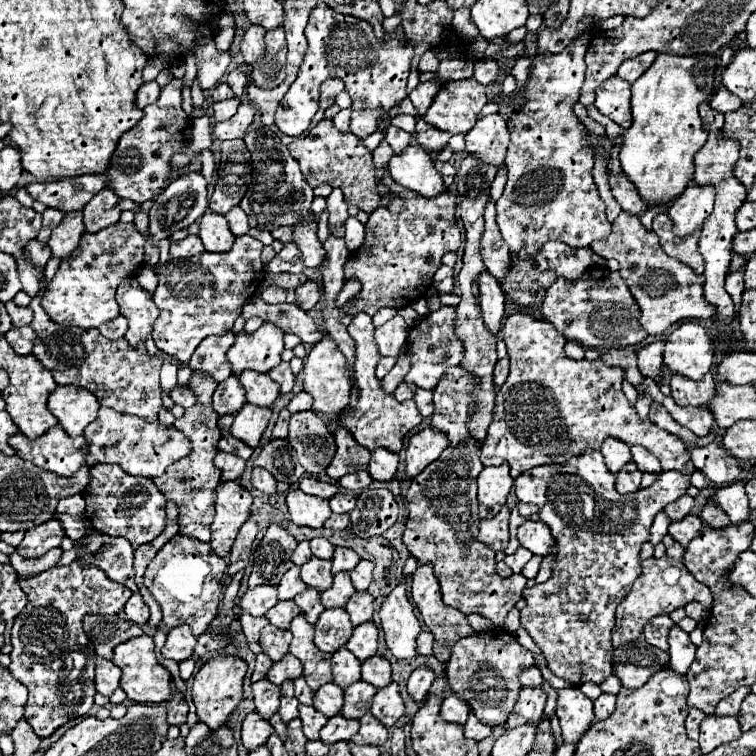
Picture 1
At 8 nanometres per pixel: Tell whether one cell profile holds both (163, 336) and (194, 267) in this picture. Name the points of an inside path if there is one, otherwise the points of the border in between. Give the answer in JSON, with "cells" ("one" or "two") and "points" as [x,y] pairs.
{"cells":"one","points":[[168,331]]}

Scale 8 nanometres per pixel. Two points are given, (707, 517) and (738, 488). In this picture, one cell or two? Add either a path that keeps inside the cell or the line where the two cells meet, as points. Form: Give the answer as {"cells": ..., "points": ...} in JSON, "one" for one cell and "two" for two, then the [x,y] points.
{"cells":"two","points":[[708,503],[713,503],[716,507],[722,508],[722,511],[725,511],[726,515],[730,518],[731,524]]}

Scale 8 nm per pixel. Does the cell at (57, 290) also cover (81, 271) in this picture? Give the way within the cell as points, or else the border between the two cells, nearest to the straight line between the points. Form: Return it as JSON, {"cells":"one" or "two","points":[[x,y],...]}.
{"cells":"one","points":[[67,279]]}

